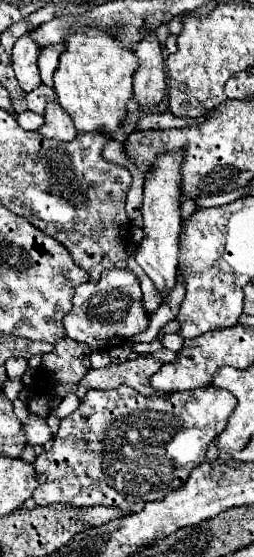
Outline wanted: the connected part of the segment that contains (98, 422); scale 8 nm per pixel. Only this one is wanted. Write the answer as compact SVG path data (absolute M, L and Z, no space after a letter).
M213 384L209 386L203 386L203 388L195 388L195 390L185 390L185 392L177 392L177 394L171 394L169 398L163 398L163 396L141 396L139 392L135 392L133 388L129 386L121 386L121 388L115 388L115 390L89 390L85 400L81 402L81 406L67 418L61 420L61 426L59 426L59 432L57 436L53 438L53 446L49 452L43 452L41 456L35 458L33 466L39 474L47 474L47 482L43 482L35 492L33 492L33 498L37 504L69 504L69 506L117 506L117 508L129 508L133 504L145 504L145 502L153 502L153 500L163 500L173 488L179 488L181 484L185 484L185 480L189 478L189 472L193 468L197 468L197 464L205 462L205 452L207 452L207 446L211 444L211 440L221 434L225 430L225 424L229 420L229 416L233 414L233 408L237 406L237 398L225 390L225 388L217 388Z

